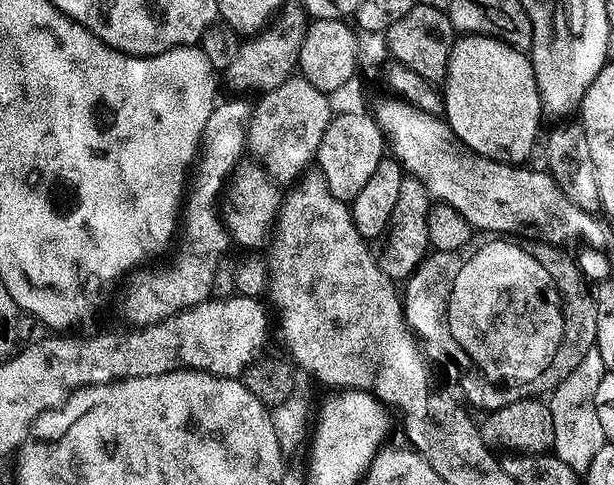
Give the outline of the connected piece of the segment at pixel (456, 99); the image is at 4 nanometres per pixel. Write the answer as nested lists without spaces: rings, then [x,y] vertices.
[[[462,34],[452,48],[444,79],[444,121],[462,145],[497,162],[522,164],[538,142],[538,125],[544,119],[542,97],[536,88],[536,72],[529,53],[509,46],[490,34]]]

